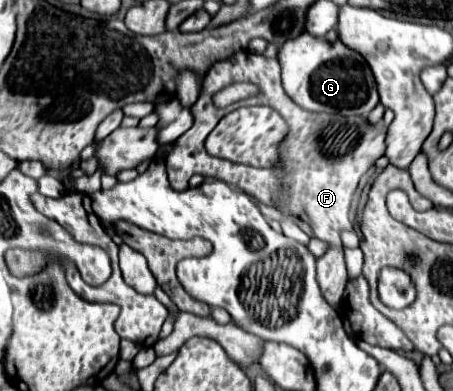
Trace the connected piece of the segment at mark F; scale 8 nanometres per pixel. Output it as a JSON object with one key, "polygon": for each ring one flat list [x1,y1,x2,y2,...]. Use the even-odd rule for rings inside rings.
{"polygon":[[235,52,231,58,215,62,209,72,203,78,203,86,199,92,197,102,193,104,193,116,195,124,191,126,189,132,179,136,173,142,171,152,167,154,167,174,169,182,175,190,185,190,187,182,193,174,201,176,211,176,217,180,223,180,227,184,233,184,235,188,251,194,255,200,263,204,263,198,271,198,271,204,277,206,275,202,277,196,281,196,285,190,285,210,291,212,293,216,301,218,307,222,313,230,313,236,327,242,329,250,323,254,323,258,317,260,317,278,319,286,323,286,323,292,327,294,327,302,331,306,339,306,345,284,349,282,347,276,347,266,343,258,343,242,341,242,341,232,343,230,353,230,353,224,349,220,349,210,351,210,351,200,357,190,357,184,361,176,375,164,377,158,385,154,383,138,385,138,385,126,381,124,371,124,363,116,351,116,343,118,341,114,323,114,323,112,309,112,299,108,283,90,281,86,281,76,279,76,279,60,259,56,259,54,249,54,249,52],[233,82,251,82,259,88,255,96,249,96,245,100,239,100,227,108,215,108,211,102,211,96,233,84],[253,104,267,104,273,110,277,110,283,120,289,126,287,138,283,140,283,172,281,170,261,170,245,164,231,164,221,158,213,158,205,152,205,138,207,134,217,126,221,116,225,116,229,110,235,110,239,106,253,106]]}

